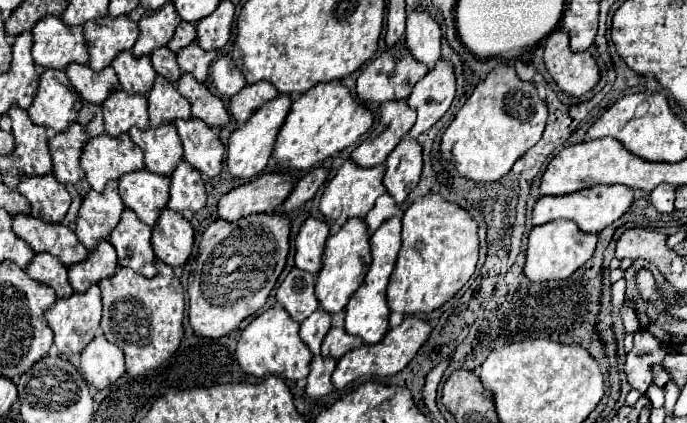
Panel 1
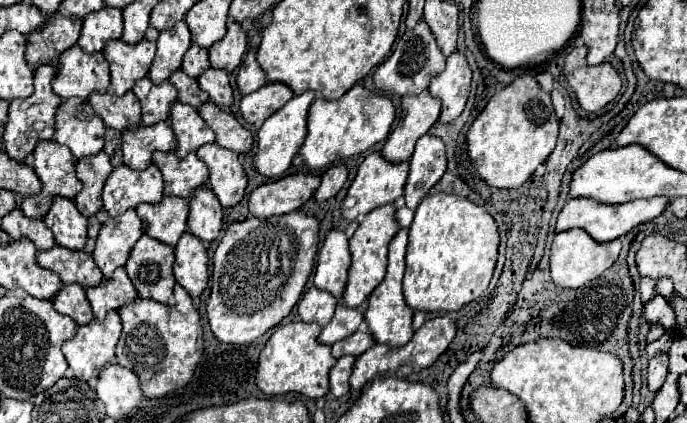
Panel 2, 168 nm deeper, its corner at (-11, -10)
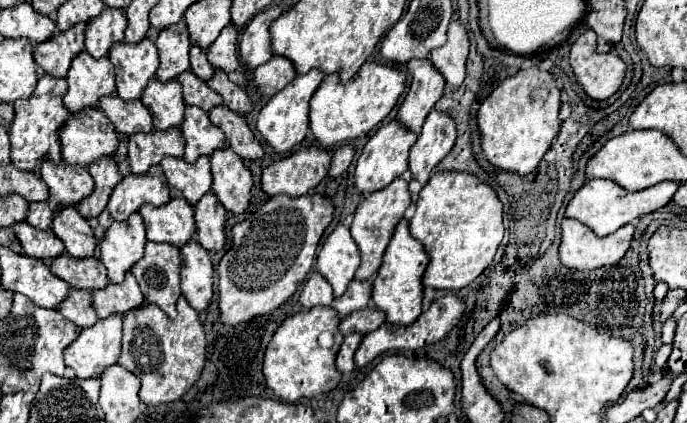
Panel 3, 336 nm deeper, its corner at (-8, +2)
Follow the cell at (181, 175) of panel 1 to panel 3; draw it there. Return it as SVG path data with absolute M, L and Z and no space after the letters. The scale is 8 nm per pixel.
M208 192L194 206L196 240L206 250L220 250L224 246L224 220L226 208L216 200L216 194Z

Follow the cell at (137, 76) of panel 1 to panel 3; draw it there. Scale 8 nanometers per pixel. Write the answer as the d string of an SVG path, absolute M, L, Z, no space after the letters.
M152 78L142 94L142 104L150 110L156 130L168 130L180 126L184 118L182 86L178 80L160 82Z

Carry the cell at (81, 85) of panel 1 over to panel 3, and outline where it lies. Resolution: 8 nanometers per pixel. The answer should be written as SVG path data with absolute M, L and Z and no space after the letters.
M104 96L98 102L100 110L110 118L114 128L122 134L134 132L152 132L150 112L144 108L140 100L122 100L120 96Z

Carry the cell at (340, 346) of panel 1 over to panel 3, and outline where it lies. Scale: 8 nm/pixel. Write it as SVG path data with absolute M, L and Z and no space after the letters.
M364 308L360 312L352 312L350 316L344 318L344 322L340 322L338 330L344 334L344 336L350 336L350 334L370 334L372 330L380 328L380 324L384 322L384 314L378 312L376 308Z

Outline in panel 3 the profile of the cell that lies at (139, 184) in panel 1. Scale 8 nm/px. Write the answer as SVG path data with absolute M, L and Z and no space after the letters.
M172 198L162 206L144 204L140 214L146 224L146 236L152 242L168 242L180 248L194 234L194 208L186 200Z

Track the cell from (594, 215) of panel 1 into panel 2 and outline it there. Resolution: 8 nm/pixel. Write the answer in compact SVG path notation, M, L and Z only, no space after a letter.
M575 198L575 200L569 200L563 206L563 210L559 212L555 230L563 232L563 230L571 230L571 228L583 228L583 230L587 230L587 234L595 242L605 244L605 242L611 242L611 240L627 234L635 226L661 216L665 212L667 204L669 204L669 200L659 200L659 198L655 198L655 200L635 200L635 202L627 202L627 204L599 204L597 200Z

